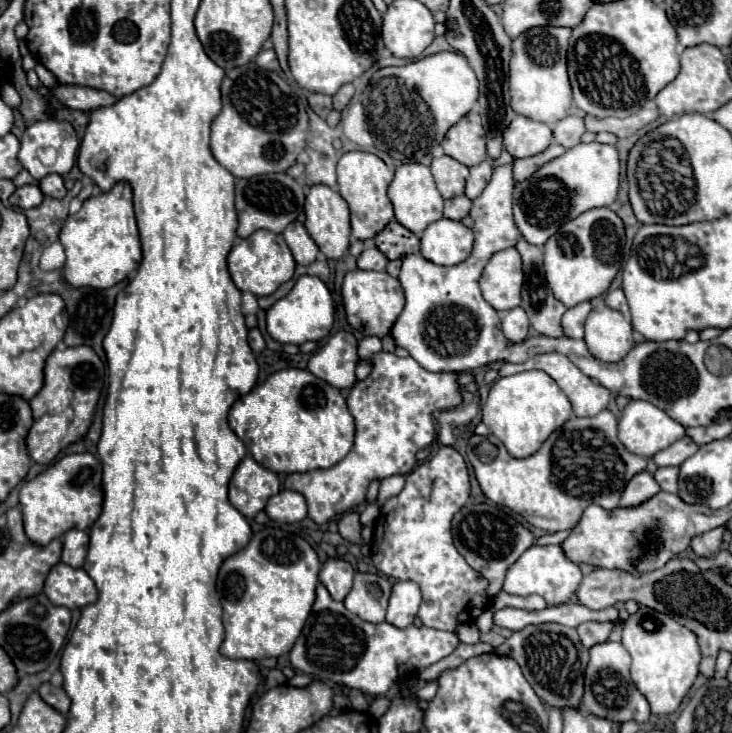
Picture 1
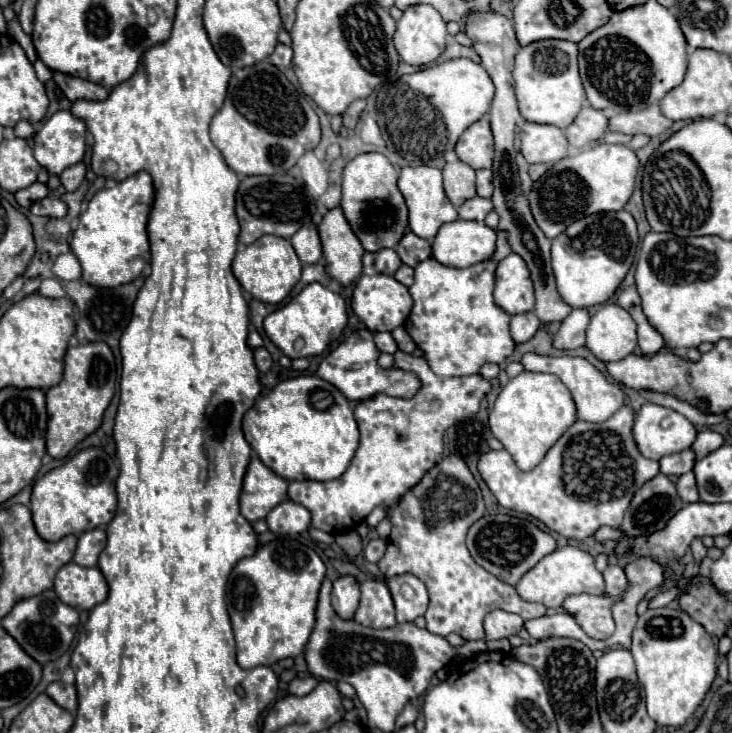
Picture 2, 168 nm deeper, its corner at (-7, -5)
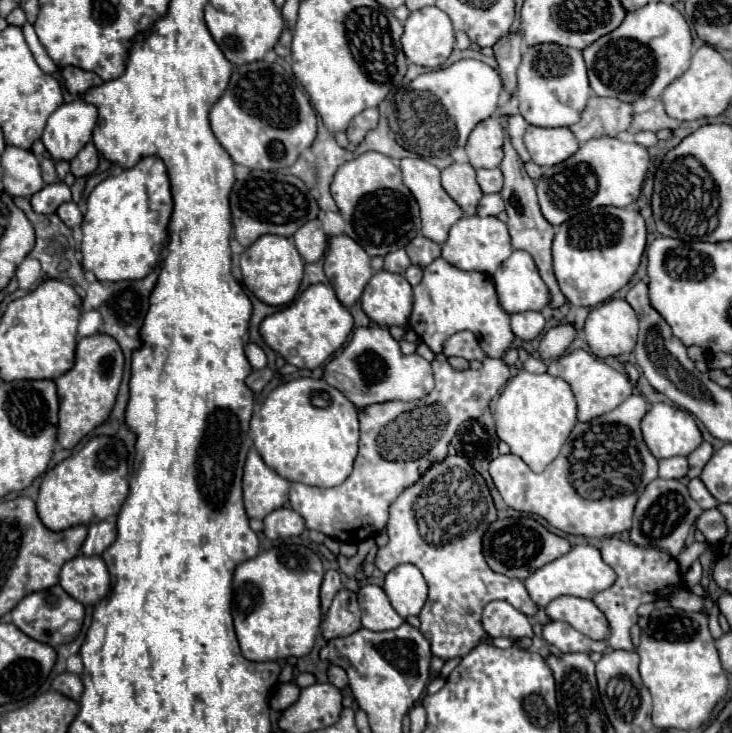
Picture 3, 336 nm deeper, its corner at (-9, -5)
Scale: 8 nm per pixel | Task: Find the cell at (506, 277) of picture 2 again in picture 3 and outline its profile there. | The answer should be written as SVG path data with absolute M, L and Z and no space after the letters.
M515 250L493 274L499 304L507 314L543 310L549 304L549 292L541 280L529 252Z

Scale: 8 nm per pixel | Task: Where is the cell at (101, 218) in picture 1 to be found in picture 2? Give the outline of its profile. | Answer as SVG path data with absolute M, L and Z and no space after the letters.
M137 172L113 188L99 190L87 210L79 216L79 226L73 232L71 252L83 268L83 282L97 288L113 288L135 280L149 264L147 220L153 208L155 188L149 172Z

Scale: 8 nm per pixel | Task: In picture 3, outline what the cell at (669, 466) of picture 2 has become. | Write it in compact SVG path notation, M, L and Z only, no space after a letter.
M673 456L673 458L663 458L659 460L659 476L661 478L685 478L689 470L687 458L685 456Z

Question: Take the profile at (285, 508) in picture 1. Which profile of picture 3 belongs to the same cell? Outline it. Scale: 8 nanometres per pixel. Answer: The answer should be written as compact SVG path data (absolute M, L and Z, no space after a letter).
M277 508L271 514L265 516L265 536L275 538L291 538L299 536L305 530L305 520L301 514L297 514L293 508Z

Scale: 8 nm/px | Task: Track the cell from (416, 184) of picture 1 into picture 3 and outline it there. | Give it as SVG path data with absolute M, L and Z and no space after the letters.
M403 158L401 160L401 172L403 172L403 184L411 190L419 204L419 216L421 216L421 232L429 240L443 244L447 240L449 228L463 216L459 204L443 190L441 178L439 178L439 168L433 164L421 160L421 158Z

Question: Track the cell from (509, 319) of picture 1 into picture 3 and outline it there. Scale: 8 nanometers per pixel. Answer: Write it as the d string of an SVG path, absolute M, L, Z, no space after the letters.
M521 312L511 316L511 330L523 342L535 340L541 334L543 326L545 326L545 318L541 316L541 312Z

